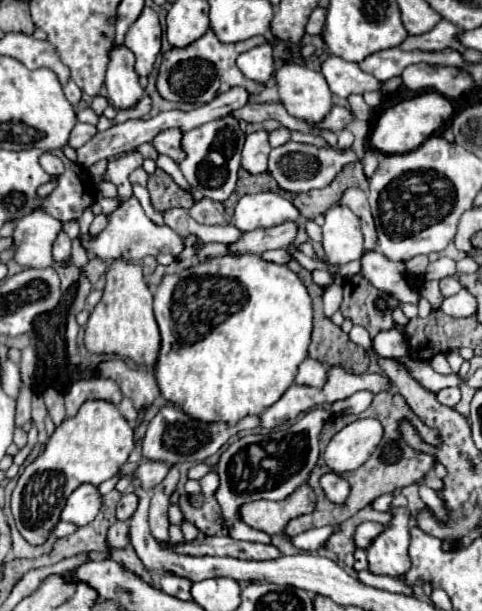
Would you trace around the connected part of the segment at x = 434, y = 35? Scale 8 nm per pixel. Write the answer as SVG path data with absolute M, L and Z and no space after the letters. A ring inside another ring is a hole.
M441 19L429 33L421 33L421 35L407 35L407 39L399 45L399 49L403 51L415 51L415 49L423 49L423 51L441 51L445 47L457 49L457 51L465 51L463 45L455 39L455 35L459 35L461 29L445 19Z

